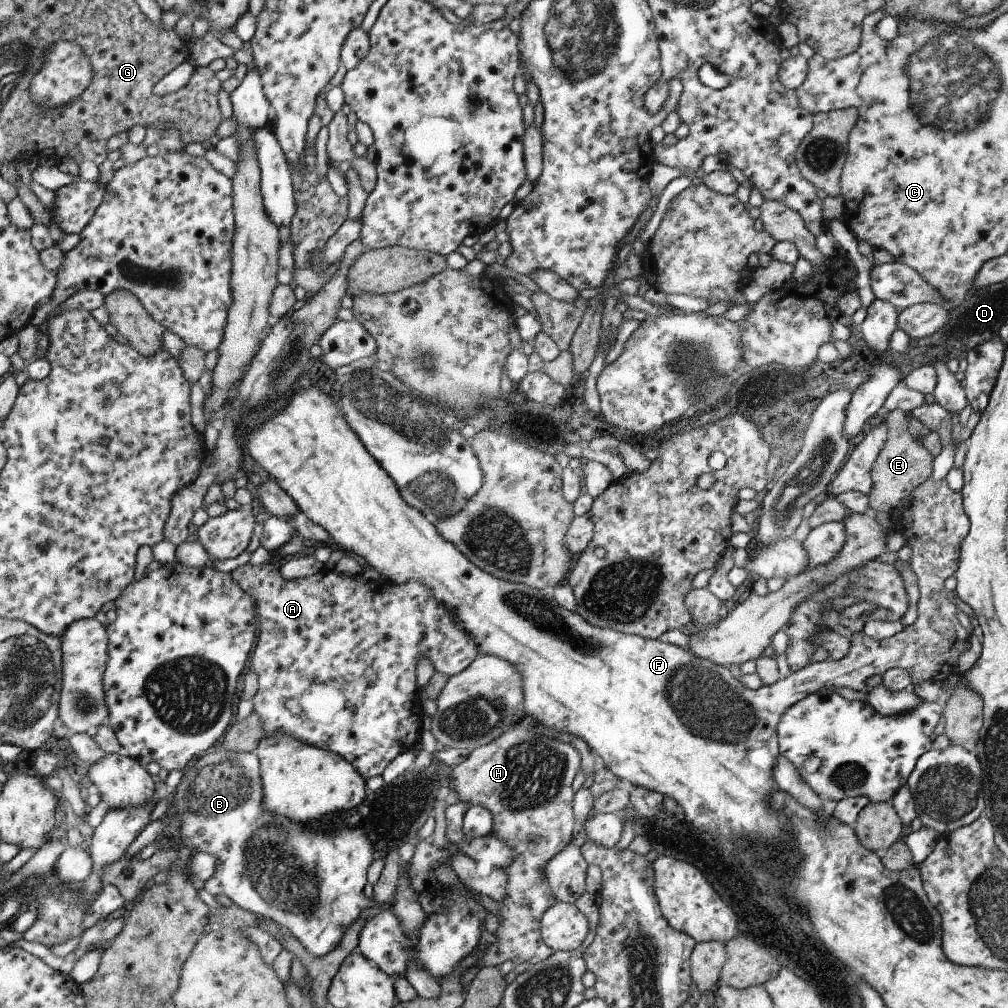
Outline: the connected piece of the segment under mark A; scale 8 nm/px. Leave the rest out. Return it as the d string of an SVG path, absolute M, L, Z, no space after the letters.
M275 557L268 566L251 565L250 562L239 566L230 574L252 598L257 602L258 614L261 619L261 634L253 657L250 658L251 670L256 672L259 682L258 692L251 700L254 711L259 714L266 735L273 735L278 731L294 735L311 745L341 754L350 761L367 780L372 776L380 776L386 766L402 752L418 750L421 742L421 731L427 725L422 702L417 692L416 664L420 657L429 658L434 665L435 672L442 672L446 676L454 676L463 670L480 654L479 647L468 636L468 633L453 618L447 608L435 600L431 590L418 581L408 581L397 585L394 583L367 581L362 575L353 577L341 576L333 570L324 569L309 577L287 579L278 569L279 560Z

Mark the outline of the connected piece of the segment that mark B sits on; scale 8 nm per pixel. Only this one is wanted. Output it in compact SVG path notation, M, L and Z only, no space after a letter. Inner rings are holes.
M218 742L218 746L213 746L207 754L193 760L193 765L188 766L183 770L183 776L179 785L171 790L170 795L170 812L177 813L175 818L175 825L178 826L179 832L169 837L169 843L176 845L184 850L186 855L187 850L196 850L200 853L208 853L213 855L217 860L215 866L215 873L205 882L205 890L216 896L224 894L230 900L238 904L240 908L248 910L255 915L264 916L266 919L271 919L280 927L288 930L299 942L309 950L310 953L317 957L328 954L340 942L344 936L345 930L358 920L358 915L366 906L372 906L372 899L366 898L362 890L367 883L367 870L371 868L375 852L375 846L370 838L367 837L367 832L363 831L360 827L356 828L336 828L330 834L324 834L320 830L312 830L311 825L304 823L297 823L291 821L285 816L278 816L265 809L263 805L264 788L262 780L262 770L260 769L260 758L255 751L233 751L226 745L226 742Z

